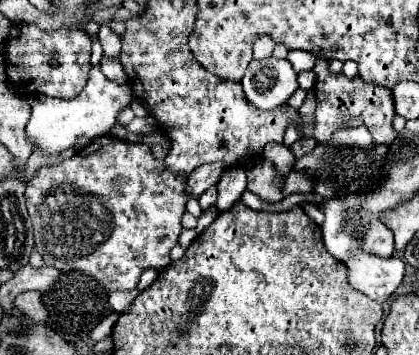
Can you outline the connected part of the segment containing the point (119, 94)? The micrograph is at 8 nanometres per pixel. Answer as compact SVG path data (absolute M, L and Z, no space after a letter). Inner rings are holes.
M98 41L91 44L90 79L84 87L84 91L68 101L58 101L54 97L46 95L28 95L28 103L32 105L32 117L26 125L26 137L30 139L34 149L40 149L44 155L60 155L66 149L74 149L76 141L80 137L96 139L100 135L106 135L114 125L118 113L130 105L132 101L132 89L128 85L118 85L106 79L100 71L100 59L102 59L102 47Z

